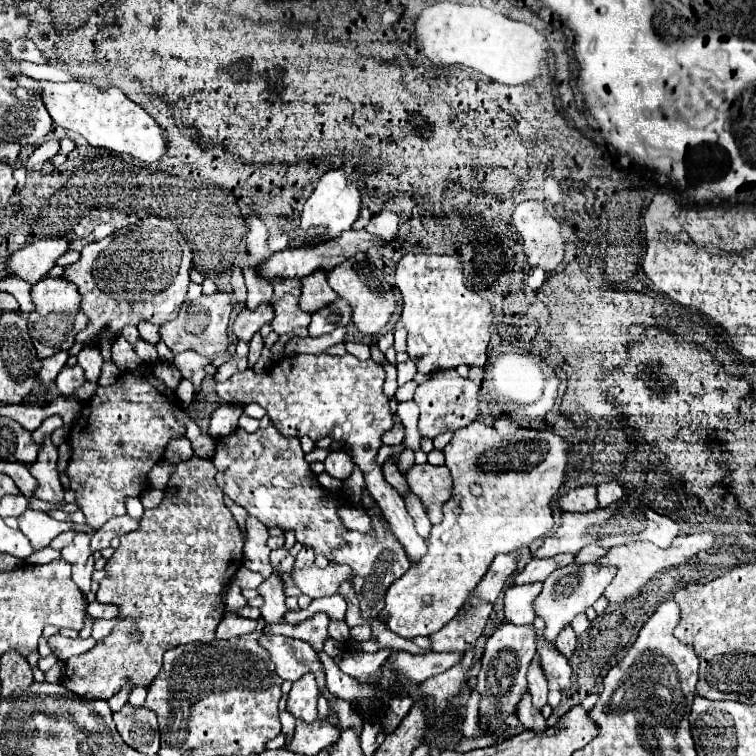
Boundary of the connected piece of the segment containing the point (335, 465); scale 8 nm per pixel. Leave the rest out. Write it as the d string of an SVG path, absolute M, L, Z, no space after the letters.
M330 452L328 458L324 460L324 466L326 466L326 472L338 480L346 480L354 470L354 462L344 452Z

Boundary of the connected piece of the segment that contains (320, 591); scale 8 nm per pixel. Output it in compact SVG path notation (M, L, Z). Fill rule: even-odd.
M310 566L310 568L292 568L292 582L294 586L310 596L310 598L322 598L332 596L338 592L338 584L344 580L352 580L352 570L348 566L332 566L326 568Z

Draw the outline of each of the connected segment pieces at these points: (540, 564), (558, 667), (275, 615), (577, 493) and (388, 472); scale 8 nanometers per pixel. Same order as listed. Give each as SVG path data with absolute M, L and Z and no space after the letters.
M560 554L552 558L534 558L524 572L514 576L514 584L530 584L530 582L544 582L556 568L564 564L572 564L574 556L572 554Z
M536 618L532 622L534 630L536 630L536 642L538 642L538 656L542 660L542 668L548 676L548 680L556 682L560 686L560 690L566 690L570 688L570 676L572 676L572 668L568 666L568 660L558 652L558 648L544 640L544 620L542 618Z
M274 572L270 574L260 586L258 586L260 596L264 598L264 606L260 608L262 618L272 624L272 622L282 622L282 616L288 612L284 600L284 590L282 590L282 578Z
M582 486L582 488L570 490L566 496L558 500L558 504L566 512L590 512L600 508L596 498L596 486Z
M388 458L388 460L384 462L382 470L384 470L384 478L386 478L402 496L408 496L408 494L410 494L410 488L408 488L408 484L406 484L402 472L400 472L400 470L396 468L396 464L394 464L394 458Z

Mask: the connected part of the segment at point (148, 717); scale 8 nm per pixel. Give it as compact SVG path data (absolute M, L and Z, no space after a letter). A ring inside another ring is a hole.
M124 706L122 712L114 714L116 728L124 742L142 752L142 754L156 754L160 748L160 732L156 714L148 712L148 708L132 708Z

